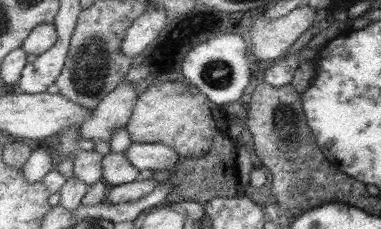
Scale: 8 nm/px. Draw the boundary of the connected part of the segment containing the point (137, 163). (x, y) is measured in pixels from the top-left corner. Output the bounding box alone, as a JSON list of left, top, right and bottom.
[125,143,181,173]

